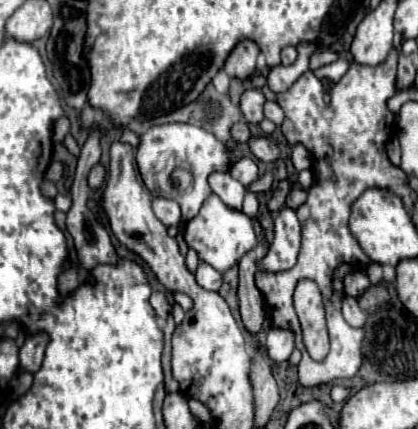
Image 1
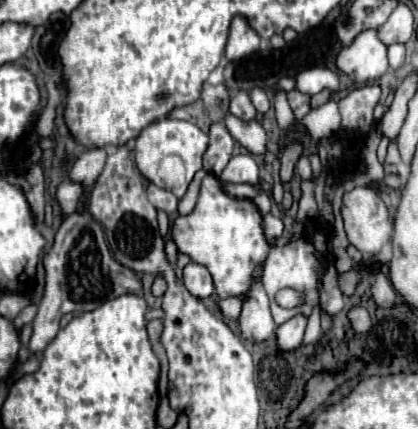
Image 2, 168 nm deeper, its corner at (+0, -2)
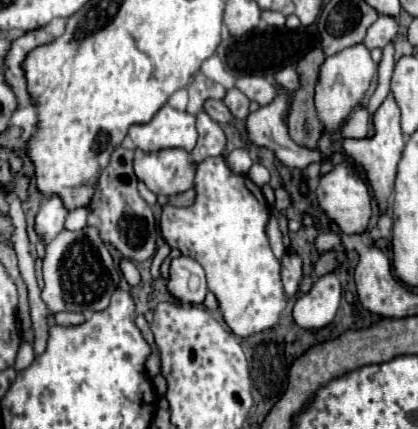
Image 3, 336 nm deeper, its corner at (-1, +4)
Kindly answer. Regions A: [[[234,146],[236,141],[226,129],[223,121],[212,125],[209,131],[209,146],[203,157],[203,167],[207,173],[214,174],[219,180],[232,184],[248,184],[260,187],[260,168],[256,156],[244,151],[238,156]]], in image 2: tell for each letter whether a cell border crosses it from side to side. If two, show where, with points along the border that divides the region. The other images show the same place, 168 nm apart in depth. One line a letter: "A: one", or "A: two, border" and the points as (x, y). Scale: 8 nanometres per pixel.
A: two, border (235, 153), (227, 161), (219, 177)

